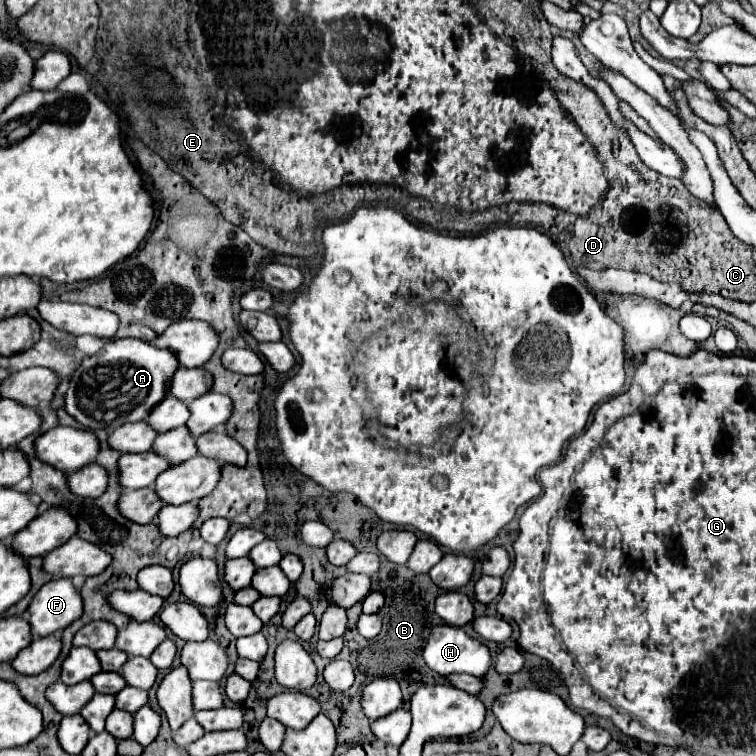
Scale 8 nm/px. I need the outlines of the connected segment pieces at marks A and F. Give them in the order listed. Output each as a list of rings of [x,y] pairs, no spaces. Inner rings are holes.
[[[112,339],[74,371],[64,395],[64,409],[90,431],[114,431],[124,423],[144,421],[148,411],[168,395],[170,379],[178,367],[172,351],[156,349],[142,339]]]
[[[52,579],[48,581],[32,599],[28,613],[30,613],[30,627],[32,635],[46,637],[56,631],[66,629],[72,621],[80,619],[82,615],[82,597],[74,589],[70,579]]]

